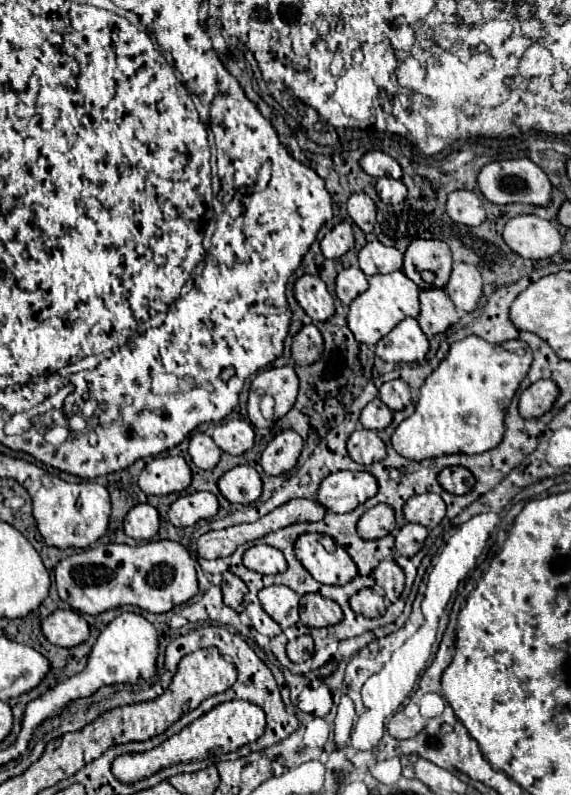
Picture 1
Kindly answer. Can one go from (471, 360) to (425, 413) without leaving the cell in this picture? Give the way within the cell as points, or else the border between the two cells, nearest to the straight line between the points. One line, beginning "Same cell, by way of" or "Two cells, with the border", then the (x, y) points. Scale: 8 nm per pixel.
Same cell, by way of (445, 386)

